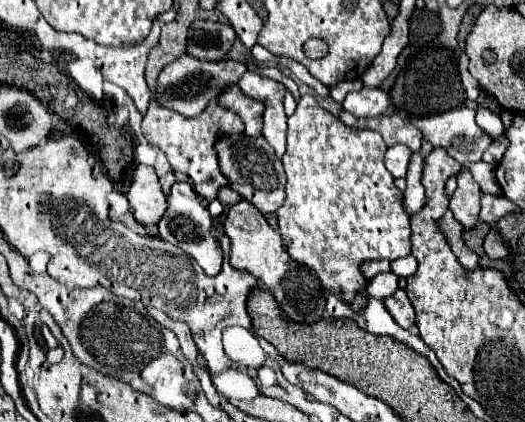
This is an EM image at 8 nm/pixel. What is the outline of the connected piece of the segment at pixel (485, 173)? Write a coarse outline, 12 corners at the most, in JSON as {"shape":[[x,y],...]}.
{"shape":[[477,161],[469,171],[489,195],[501,193],[495,165]]}

